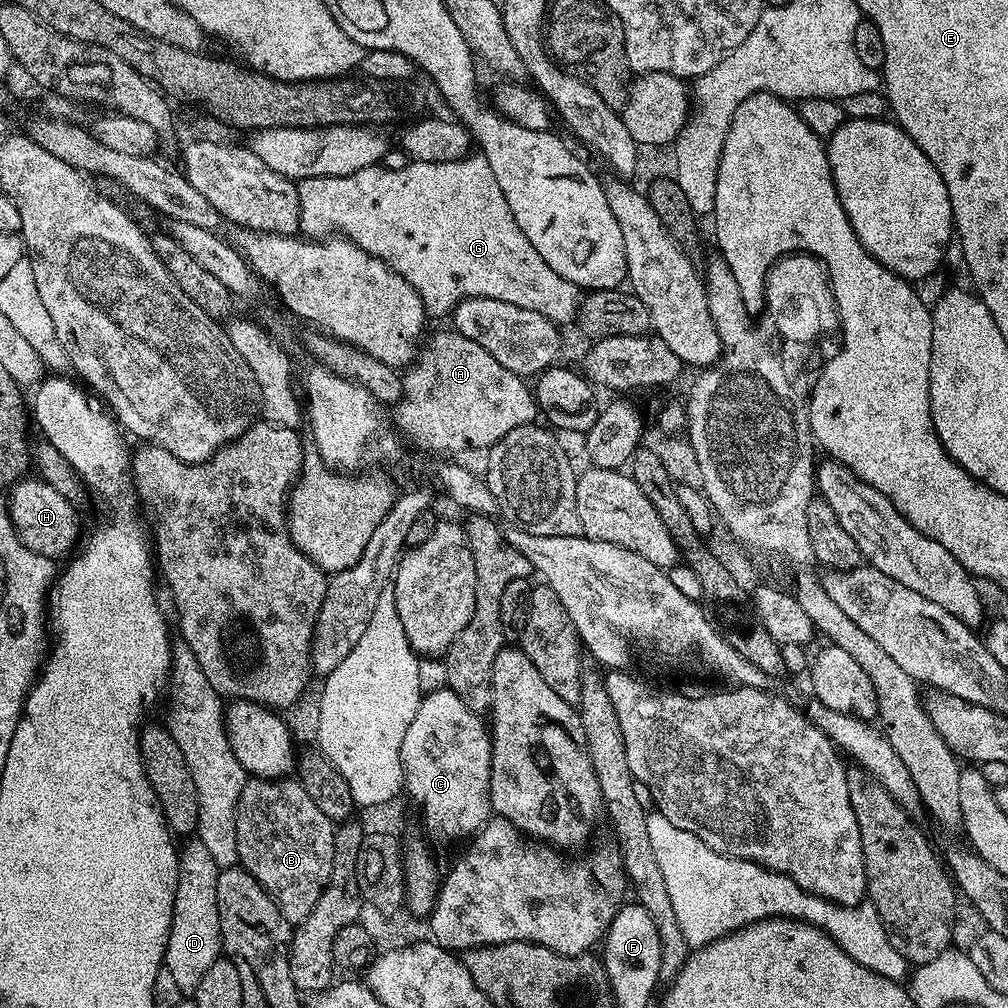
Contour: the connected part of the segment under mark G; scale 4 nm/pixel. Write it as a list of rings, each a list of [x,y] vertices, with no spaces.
[[[469,154],[463,160],[454,162],[408,162],[405,168],[384,168],[377,166],[358,170],[354,174],[345,176],[315,176],[309,180],[303,181],[299,185],[300,189],[300,227],[303,235],[308,238],[324,238],[329,234],[339,234],[341,237],[354,241],[362,250],[374,254],[378,259],[384,260],[393,268],[418,294],[424,303],[424,311],[429,317],[444,316],[447,317],[456,305],[461,304],[466,298],[494,298],[498,302],[510,302],[510,306],[522,306],[522,310],[534,310],[546,318],[550,318],[557,326],[565,326],[577,319],[582,301],[582,289],[574,282],[563,280],[530,246],[530,238],[522,234],[518,222],[514,222],[514,214],[510,214],[510,206],[502,194],[502,186],[498,186],[498,178],[494,178],[494,170],[490,170],[490,162],[486,162],[483,154]]]

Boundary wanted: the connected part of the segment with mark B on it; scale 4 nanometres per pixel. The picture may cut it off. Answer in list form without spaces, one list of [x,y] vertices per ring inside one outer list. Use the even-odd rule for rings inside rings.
[[[296,778],[249,779],[238,798],[236,837],[239,863],[267,890],[289,924],[300,924],[314,910],[334,866],[337,825],[306,794]]]

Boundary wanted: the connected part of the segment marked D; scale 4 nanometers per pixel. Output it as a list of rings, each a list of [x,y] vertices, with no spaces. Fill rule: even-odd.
[[[198,838],[192,840],[180,852],[180,865],[175,869],[178,874],[176,883],[176,897],[172,911],[172,929],[168,935],[168,945],[164,955],[163,967],[170,974],[174,974],[174,982],[178,982],[181,993],[195,993],[196,987],[202,982],[202,974],[214,966],[214,962],[221,959],[222,945],[220,943],[220,915],[218,914],[218,878],[221,868],[216,865],[210,850]]]

